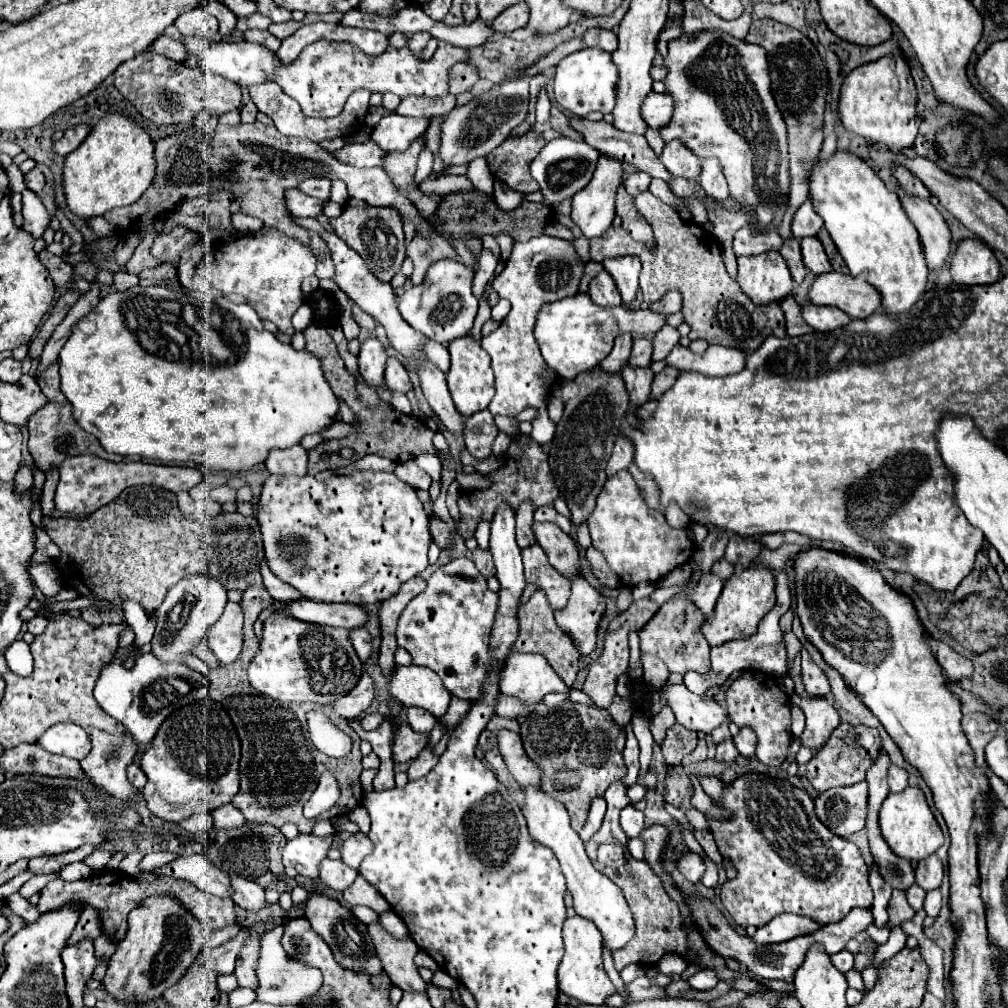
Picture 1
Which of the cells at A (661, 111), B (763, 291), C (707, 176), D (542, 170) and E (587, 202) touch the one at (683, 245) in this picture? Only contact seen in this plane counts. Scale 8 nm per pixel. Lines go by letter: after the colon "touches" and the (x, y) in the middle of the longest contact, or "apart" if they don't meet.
A: apart
B: touches (751, 299)
C: apart
D: apart
E: touches (602, 236)

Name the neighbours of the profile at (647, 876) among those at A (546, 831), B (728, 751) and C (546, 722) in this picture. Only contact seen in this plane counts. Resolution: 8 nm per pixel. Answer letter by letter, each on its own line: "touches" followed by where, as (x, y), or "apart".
A: touches (619, 889)
B: apart
C: touches (609, 785)

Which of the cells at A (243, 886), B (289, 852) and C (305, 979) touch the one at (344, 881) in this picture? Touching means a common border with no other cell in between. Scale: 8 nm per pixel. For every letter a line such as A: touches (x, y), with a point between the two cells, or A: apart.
A: apart
B: touches (318, 868)
C: apart

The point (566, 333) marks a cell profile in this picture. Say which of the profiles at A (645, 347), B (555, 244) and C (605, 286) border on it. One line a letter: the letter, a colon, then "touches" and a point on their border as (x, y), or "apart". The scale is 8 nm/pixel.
A: touches (643, 336)
B: touches (536, 321)
C: touches (601, 305)

